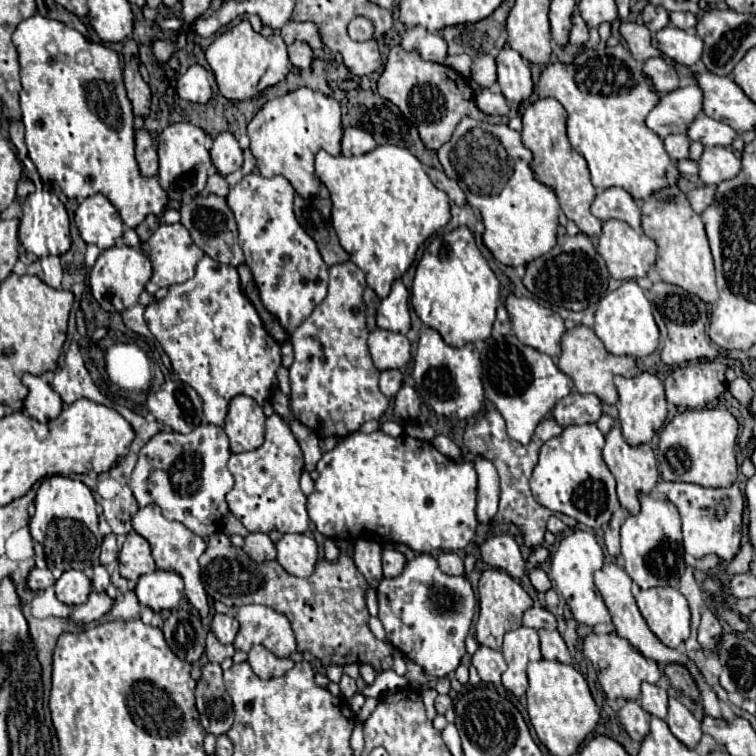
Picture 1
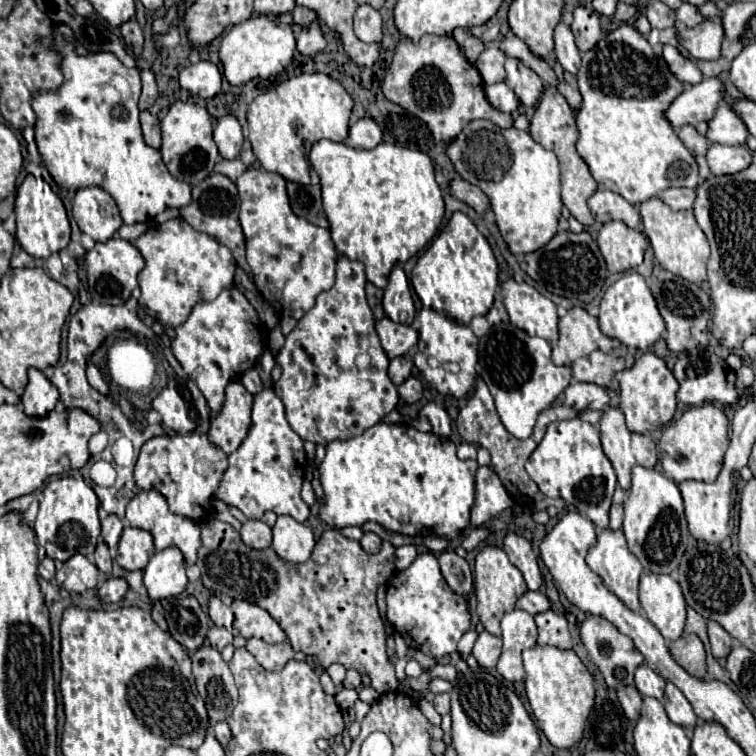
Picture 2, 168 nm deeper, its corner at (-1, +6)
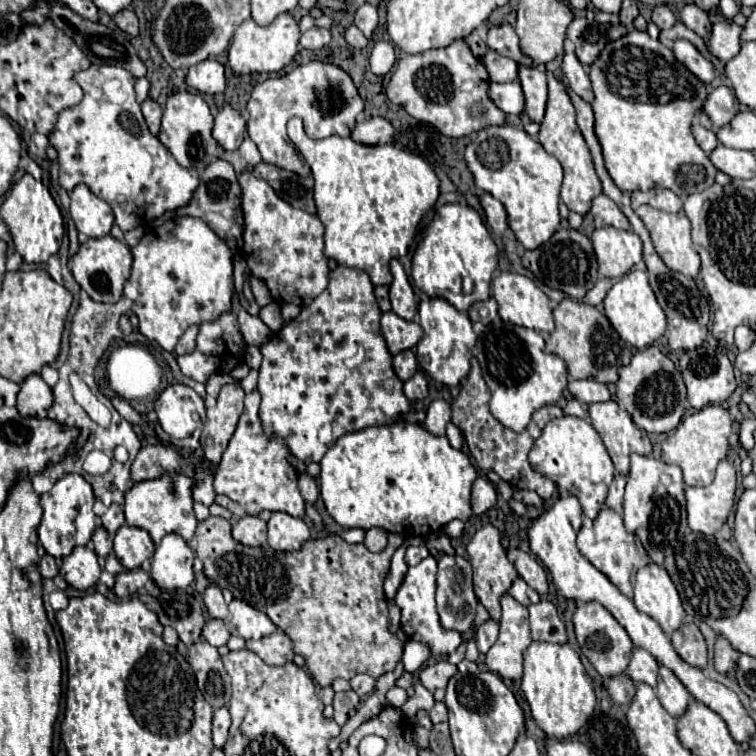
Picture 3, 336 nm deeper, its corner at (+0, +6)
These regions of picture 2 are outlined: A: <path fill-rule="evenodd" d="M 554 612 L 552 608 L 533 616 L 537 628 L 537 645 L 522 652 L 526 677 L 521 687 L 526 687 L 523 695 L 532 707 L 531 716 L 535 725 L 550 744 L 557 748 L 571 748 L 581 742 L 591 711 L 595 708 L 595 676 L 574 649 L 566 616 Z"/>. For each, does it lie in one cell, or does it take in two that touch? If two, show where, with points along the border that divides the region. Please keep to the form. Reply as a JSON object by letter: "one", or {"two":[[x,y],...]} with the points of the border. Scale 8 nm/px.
{"A":{"two":[[537,644],[550,644],[558,648],[573,649]]}}

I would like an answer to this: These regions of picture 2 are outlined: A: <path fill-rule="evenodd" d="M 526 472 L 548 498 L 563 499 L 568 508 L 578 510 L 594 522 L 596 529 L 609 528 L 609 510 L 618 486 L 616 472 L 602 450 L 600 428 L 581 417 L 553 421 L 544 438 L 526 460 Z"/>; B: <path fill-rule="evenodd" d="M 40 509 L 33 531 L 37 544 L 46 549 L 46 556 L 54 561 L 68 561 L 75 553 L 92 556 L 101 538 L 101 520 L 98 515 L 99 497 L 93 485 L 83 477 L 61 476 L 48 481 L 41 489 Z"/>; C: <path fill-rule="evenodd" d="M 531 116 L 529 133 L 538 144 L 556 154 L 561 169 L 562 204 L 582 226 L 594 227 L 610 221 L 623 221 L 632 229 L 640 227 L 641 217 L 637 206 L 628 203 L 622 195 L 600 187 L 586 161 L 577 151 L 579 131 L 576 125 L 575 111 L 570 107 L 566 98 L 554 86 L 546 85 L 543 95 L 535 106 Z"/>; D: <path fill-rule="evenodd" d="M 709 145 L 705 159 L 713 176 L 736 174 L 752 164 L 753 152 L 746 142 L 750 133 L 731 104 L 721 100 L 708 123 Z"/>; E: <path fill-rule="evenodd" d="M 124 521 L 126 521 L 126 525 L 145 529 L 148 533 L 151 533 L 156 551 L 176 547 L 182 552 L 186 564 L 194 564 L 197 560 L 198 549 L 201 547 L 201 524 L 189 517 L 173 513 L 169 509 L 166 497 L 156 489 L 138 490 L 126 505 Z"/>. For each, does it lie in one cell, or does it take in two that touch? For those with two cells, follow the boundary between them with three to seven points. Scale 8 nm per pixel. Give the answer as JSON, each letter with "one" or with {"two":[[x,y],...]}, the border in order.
{"A":"one","B":"one","C":{"two":[[599,186],[586,202],[596,223]]},"D":{"two":[[711,144],[718,142],[728,145],[745,146]]},"E":"one"}

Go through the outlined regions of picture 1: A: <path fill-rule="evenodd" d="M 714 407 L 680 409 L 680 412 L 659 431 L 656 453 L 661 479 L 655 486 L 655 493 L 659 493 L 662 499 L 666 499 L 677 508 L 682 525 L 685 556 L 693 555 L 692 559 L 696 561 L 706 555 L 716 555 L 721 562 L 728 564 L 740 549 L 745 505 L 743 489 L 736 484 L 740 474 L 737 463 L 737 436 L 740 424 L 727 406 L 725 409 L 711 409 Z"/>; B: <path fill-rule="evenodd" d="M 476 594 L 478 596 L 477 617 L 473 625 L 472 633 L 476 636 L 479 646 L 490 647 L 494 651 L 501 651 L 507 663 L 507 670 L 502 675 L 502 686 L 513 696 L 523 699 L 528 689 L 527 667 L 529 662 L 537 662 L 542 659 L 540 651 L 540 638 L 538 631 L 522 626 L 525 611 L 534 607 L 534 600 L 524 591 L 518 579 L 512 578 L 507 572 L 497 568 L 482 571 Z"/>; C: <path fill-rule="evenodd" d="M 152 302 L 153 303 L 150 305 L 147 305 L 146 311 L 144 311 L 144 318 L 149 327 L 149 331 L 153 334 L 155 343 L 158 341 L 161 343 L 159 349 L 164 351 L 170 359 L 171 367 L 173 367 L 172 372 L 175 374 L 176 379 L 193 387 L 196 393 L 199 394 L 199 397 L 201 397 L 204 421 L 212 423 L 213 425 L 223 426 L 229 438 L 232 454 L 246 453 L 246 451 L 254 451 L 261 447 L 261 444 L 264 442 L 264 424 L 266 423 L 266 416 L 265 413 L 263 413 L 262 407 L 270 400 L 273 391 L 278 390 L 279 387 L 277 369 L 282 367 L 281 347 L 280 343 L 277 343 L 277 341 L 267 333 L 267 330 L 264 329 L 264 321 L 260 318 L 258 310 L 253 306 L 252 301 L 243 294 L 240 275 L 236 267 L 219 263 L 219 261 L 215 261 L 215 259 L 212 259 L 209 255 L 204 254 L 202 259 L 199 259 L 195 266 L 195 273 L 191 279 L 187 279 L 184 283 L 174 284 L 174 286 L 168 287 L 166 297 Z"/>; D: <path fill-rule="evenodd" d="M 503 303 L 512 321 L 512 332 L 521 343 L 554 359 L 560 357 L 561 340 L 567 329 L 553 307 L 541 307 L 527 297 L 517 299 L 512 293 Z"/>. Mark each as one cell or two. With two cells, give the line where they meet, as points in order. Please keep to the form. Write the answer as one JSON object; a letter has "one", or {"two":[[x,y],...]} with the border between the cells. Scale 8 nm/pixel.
{"A":{"two":[[661,479],[695,482],[706,487],[725,487],[735,484]]},"B":{"two":[[522,626],[509,630],[503,636],[501,650]]},"C":{"two":[[261,408],[249,396],[244,394],[236,395],[227,407],[223,426]]},"D":"one"}

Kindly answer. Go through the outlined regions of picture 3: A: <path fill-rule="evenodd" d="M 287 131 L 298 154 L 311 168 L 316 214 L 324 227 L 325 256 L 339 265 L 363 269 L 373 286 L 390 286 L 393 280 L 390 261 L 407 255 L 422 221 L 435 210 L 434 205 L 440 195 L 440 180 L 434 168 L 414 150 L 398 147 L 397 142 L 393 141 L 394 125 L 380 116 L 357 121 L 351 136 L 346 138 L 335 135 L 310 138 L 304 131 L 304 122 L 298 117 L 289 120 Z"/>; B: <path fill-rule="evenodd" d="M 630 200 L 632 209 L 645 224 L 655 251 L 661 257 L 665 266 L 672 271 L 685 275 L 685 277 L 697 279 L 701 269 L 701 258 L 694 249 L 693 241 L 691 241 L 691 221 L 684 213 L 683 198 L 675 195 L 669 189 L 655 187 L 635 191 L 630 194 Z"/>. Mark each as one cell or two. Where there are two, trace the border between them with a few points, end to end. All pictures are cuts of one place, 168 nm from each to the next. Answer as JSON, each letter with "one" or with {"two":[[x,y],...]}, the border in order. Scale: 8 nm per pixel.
{"A":{"two":[[350,138],[369,145],[392,141]]},"B":{"two":[[635,210],[644,203],[651,204],[667,212],[682,210]]}}

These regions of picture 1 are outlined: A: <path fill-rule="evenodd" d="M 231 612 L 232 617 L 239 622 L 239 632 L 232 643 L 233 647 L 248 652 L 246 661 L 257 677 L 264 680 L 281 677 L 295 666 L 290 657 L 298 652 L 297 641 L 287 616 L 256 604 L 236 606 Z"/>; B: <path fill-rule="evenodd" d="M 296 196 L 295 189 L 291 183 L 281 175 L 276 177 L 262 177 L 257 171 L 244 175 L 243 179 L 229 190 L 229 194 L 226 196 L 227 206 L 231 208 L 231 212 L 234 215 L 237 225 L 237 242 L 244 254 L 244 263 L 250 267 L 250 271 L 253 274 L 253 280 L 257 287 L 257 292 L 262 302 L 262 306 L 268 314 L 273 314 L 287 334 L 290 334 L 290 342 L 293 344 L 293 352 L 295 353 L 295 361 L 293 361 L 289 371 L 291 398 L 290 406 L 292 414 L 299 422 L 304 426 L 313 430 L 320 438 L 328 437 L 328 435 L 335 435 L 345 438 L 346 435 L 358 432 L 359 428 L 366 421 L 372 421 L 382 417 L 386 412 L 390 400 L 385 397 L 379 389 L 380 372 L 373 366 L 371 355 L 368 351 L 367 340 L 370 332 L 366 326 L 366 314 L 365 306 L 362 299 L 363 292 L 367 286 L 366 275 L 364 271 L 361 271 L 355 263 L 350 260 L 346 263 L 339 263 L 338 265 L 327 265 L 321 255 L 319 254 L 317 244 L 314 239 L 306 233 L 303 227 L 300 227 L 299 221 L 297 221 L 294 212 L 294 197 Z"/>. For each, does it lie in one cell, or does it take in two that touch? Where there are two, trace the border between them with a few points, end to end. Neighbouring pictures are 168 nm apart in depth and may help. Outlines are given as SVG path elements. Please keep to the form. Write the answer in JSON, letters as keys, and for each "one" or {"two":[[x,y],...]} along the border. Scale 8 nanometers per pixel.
{"A":{"two":[[249,651],[257,643],[262,644],[276,656],[289,658]]},"B":{"two":[[330,266],[326,295],[311,311],[310,315],[290,334]]}}

